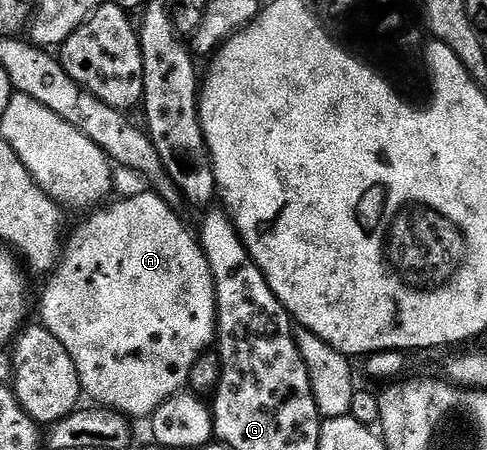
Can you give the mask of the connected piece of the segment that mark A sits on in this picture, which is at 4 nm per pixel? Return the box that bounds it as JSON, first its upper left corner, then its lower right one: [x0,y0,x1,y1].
[38,191,218,419]

